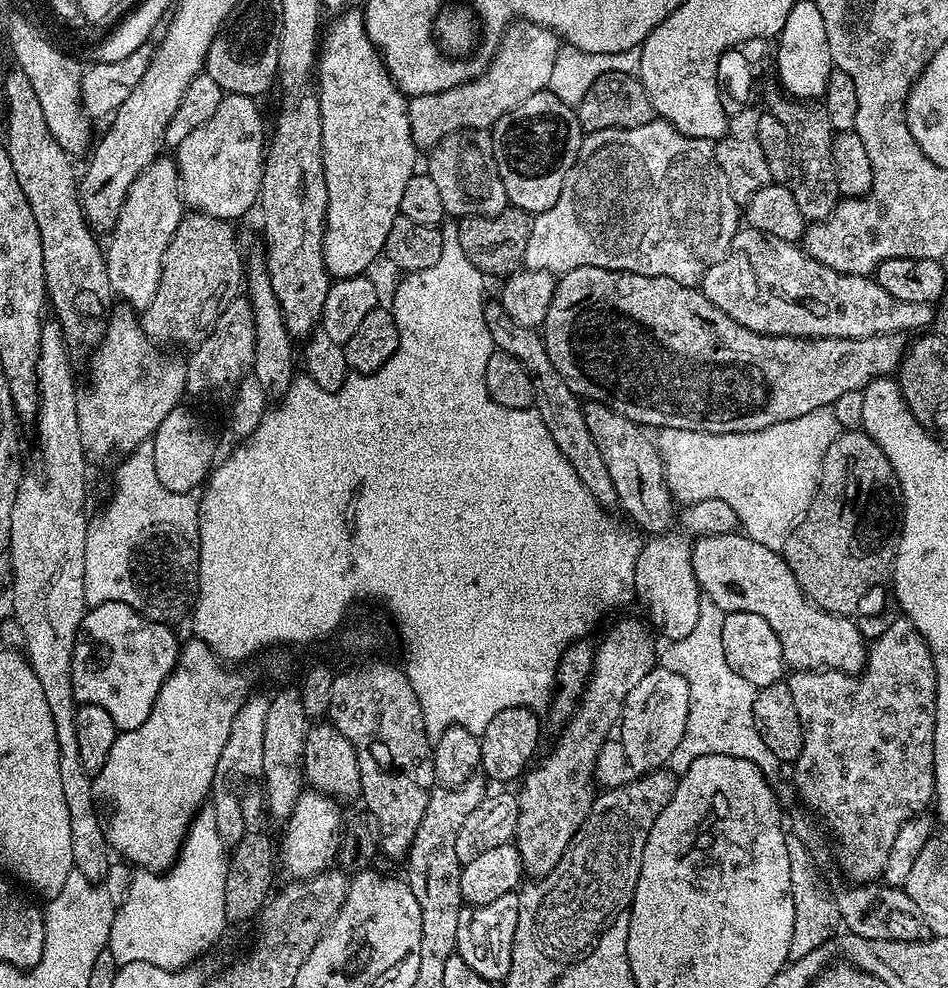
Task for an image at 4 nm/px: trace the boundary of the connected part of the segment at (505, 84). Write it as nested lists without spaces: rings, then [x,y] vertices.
[[[516,23],[504,29],[492,63],[483,72],[450,90],[408,100],[410,130],[417,149],[430,150],[442,138],[464,128],[491,129],[506,114],[522,106],[526,98],[545,91],[551,85],[554,62],[562,50],[561,37],[542,24]]]

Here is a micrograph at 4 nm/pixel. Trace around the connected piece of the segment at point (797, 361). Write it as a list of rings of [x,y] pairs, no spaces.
[[[895,332],[857,340],[830,336],[811,342],[785,336],[764,336],[760,344],[764,344],[768,356],[780,360],[780,372],[776,372],[776,380],[772,380],[772,416],[756,416],[756,420],[744,424],[744,428],[736,424],[736,428],[728,428],[730,433],[757,432],[780,421],[793,420],[812,410],[835,405],[842,394],[861,391],[869,380],[891,377],[903,364],[910,340],[905,333]]]

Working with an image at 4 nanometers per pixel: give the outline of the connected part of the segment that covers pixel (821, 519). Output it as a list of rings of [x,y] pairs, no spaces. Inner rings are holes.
[[[844,430],[826,450],[821,460],[819,488],[804,519],[786,538],[783,558],[790,566],[798,586],[812,603],[835,616],[852,616],[861,611],[864,595],[875,584],[889,579],[896,547],[900,545],[900,528],[904,525],[904,495],[886,454],[863,430]]]

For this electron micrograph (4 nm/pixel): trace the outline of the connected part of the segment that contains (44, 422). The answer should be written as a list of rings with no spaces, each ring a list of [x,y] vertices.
[[[45,319],[40,326],[40,357],[36,367],[40,386],[40,414],[34,422],[40,434],[42,473],[25,471],[21,475],[20,490],[14,502],[14,514],[11,515],[8,543],[8,552],[12,556],[11,615],[24,631],[23,647],[34,674],[38,674],[38,682],[42,682],[42,690],[46,690],[46,702],[54,718],[60,751],[58,770],[62,773],[66,810],[70,810],[73,869],[86,874],[86,878],[100,882],[108,872],[110,849],[96,796],[92,793],[93,777],[82,766],[78,754],[78,701],[72,694],[72,655],[86,611],[84,579],[89,517],[84,516],[84,475],[88,472],[89,461],[85,457],[78,430],[78,384],[76,388],[67,346],[60,321]]]

